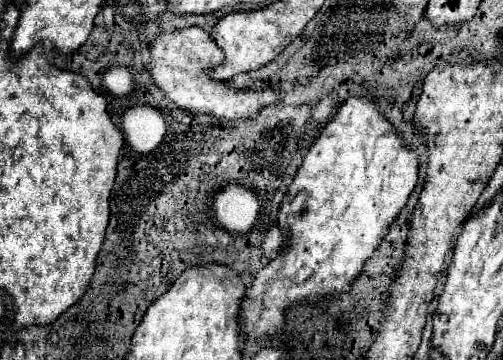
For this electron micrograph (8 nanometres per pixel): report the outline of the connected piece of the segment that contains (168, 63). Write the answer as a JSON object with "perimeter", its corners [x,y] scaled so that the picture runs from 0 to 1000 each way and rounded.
{"perimeter":[[[372,75],[356,86],[328,86],[304,114],[296,203],[312,242],[328,253],[328,264],[352,286],[360,303],[396,319],[419,319],[431,331],[507,331],[515,308],[531,292],[543,292],[555,275],[555,258],[543,247],[495,253],[467,247],[451,236],[451,225],[427,225],[419,214],[423,192],[443,175],[443,142],[427,125],[423,103],[400,75]]]}

